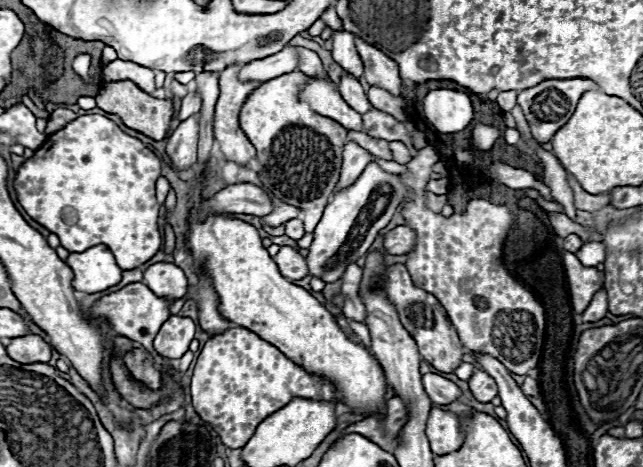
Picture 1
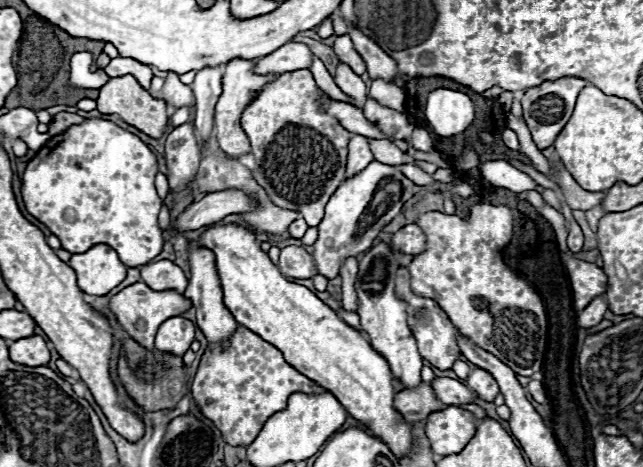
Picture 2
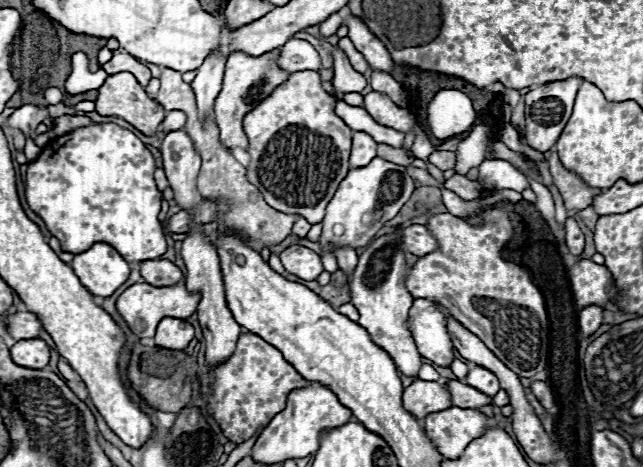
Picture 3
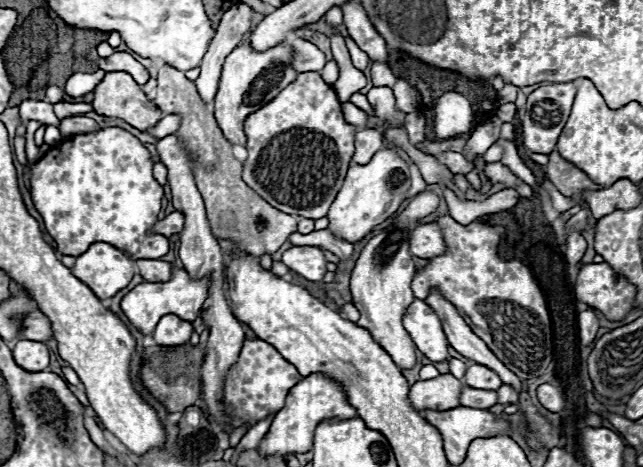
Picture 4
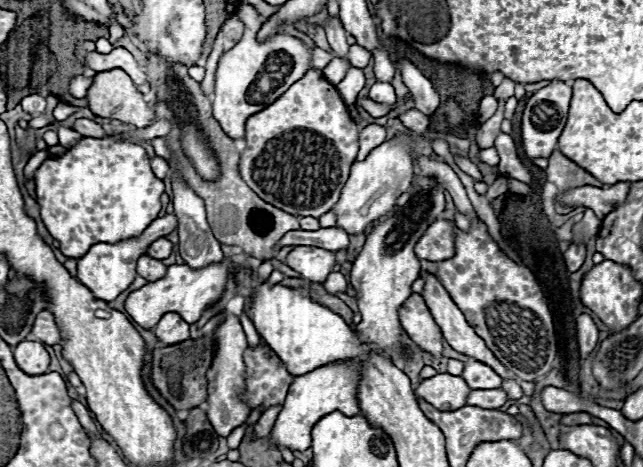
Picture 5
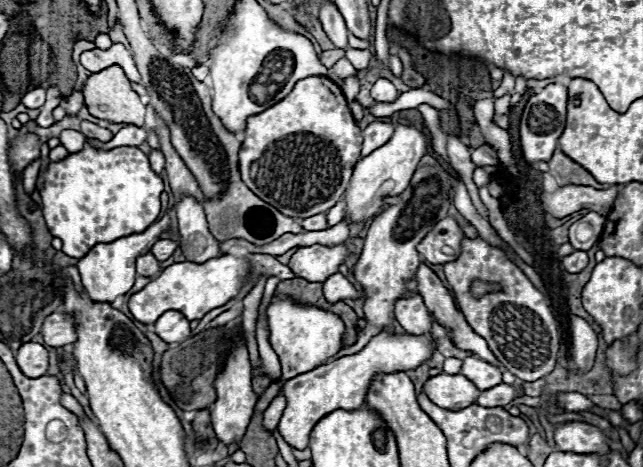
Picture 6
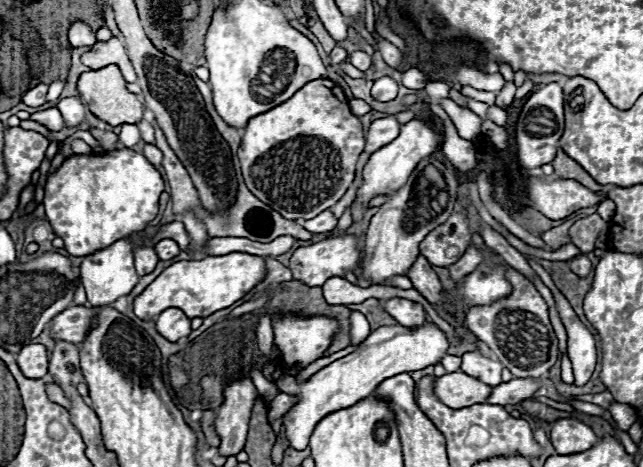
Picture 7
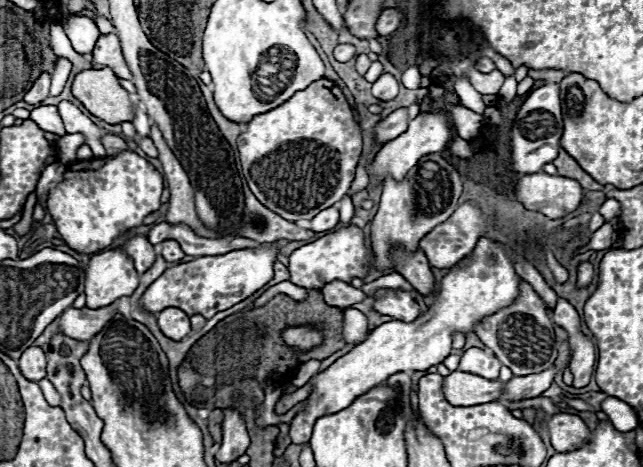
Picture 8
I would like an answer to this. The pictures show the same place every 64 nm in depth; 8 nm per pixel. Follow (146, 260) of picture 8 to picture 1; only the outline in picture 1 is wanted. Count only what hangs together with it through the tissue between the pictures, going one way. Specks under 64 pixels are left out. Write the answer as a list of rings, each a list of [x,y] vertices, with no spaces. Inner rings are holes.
[[[158,262],[144,270],[142,280],[154,294],[166,298],[182,298],[188,290],[188,280],[184,272],[172,262]]]

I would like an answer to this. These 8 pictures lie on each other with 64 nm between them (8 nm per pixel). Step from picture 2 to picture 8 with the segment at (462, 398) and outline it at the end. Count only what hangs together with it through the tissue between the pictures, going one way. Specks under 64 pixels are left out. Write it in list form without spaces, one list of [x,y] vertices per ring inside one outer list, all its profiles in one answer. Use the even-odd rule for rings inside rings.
[[[556,366],[530,376],[514,376],[506,386],[500,400],[524,400],[524,398],[536,398],[540,396],[554,380]]]

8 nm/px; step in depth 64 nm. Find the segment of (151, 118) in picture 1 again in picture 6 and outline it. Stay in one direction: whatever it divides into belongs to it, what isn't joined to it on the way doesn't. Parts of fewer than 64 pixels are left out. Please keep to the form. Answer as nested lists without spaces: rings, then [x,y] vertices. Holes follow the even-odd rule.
[[[108,66],[100,72],[90,74],[84,84],[82,84],[82,94],[88,106],[88,112],[96,118],[114,122],[114,124],[136,124],[136,126],[144,126],[144,114],[146,114],[146,106],[140,102],[138,94],[130,88],[130,80],[124,76],[120,66]]]

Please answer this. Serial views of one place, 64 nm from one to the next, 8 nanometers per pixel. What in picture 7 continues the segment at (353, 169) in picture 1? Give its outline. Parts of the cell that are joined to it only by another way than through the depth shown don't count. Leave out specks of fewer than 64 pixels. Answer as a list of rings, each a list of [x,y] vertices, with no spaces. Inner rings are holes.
[[[394,114],[374,120],[366,134],[366,152],[372,154],[372,152],[376,152],[376,148],[382,148],[384,144],[392,142],[400,134],[400,126],[402,124],[398,122],[398,118]]]

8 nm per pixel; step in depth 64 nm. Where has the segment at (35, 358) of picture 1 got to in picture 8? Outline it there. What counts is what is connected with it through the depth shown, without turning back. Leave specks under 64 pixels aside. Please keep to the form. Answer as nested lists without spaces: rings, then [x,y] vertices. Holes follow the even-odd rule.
[[[30,346],[20,356],[18,368],[26,380],[40,382],[42,378],[46,378],[46,356],[44,356],[44,352],[36,346]]]

